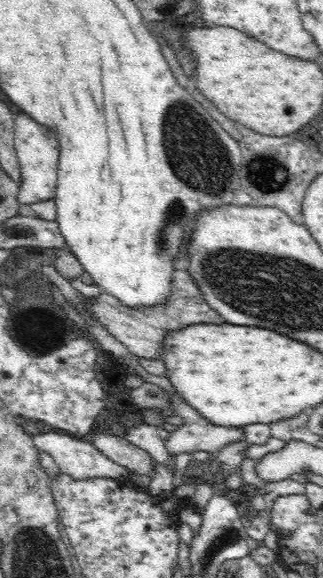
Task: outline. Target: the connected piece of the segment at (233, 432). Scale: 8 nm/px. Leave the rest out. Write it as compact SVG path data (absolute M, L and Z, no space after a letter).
M169 393L171 408L183 418L183 424L165 439L165 448L171 456L178 453L217 452L227 443L243 441L243 427L227 427L211 423L199 411L191 408L182 400L175 400Z

